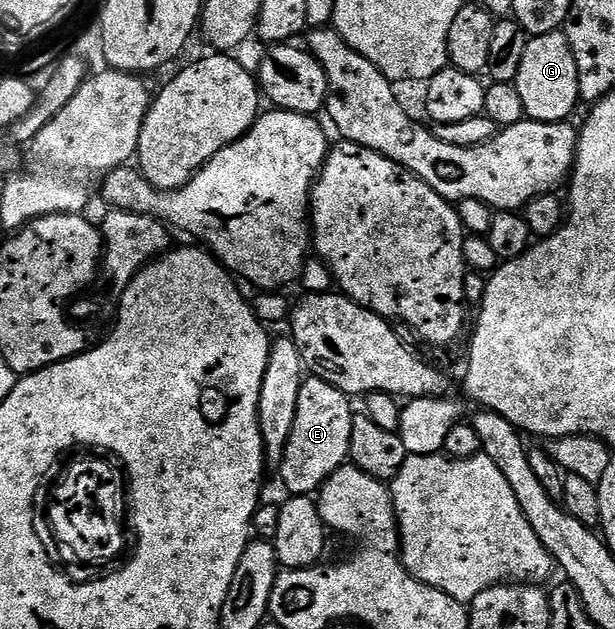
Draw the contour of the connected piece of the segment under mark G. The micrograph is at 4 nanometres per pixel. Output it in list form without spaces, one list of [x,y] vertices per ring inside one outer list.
[[[560,30],[548,35],[529,37],[522,64],[515,80],[518,96],[522,96],[522,108],[533,122],[563,122],[571,119],[580,102],[578,88],[578,64],[574,64],[574,52],[570,40]]]

